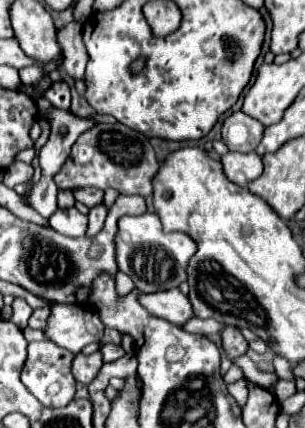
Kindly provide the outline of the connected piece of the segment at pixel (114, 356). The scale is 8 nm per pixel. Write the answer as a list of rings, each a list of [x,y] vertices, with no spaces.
[[[102,344],[100,352],[102,352],[102,356],[104,356],[104,362],[118,360],[120,356],[124,356],[124,354],[126,354],[126,352],[124,352],[120,346],[114,346],[114,344]]]

